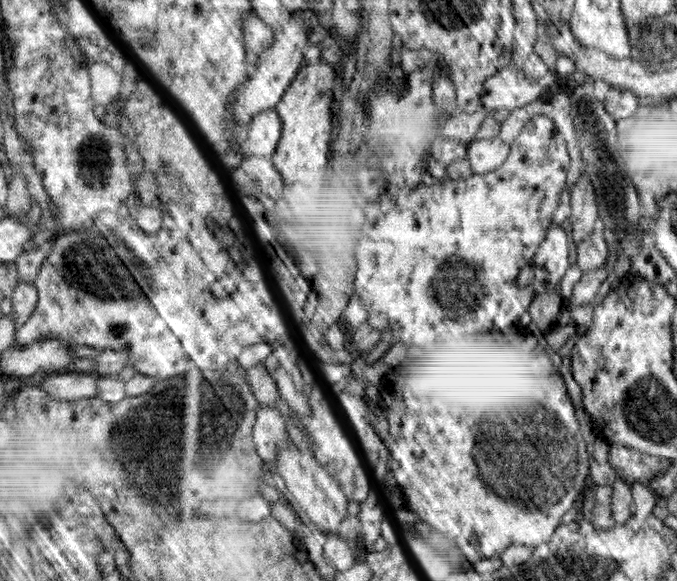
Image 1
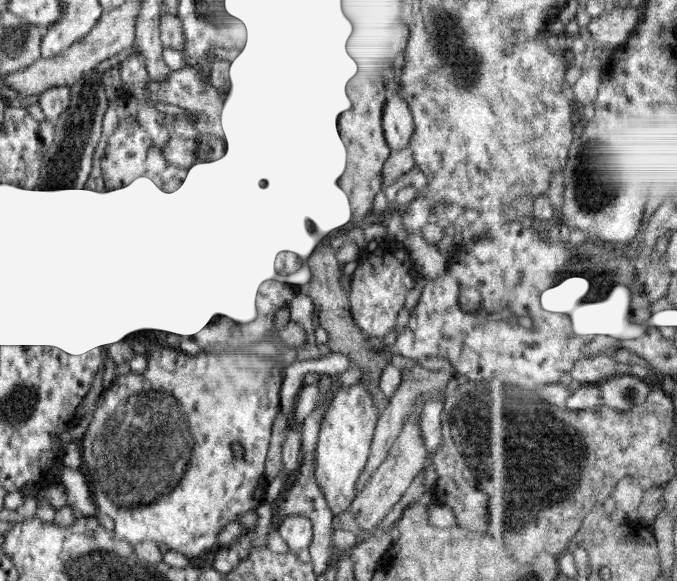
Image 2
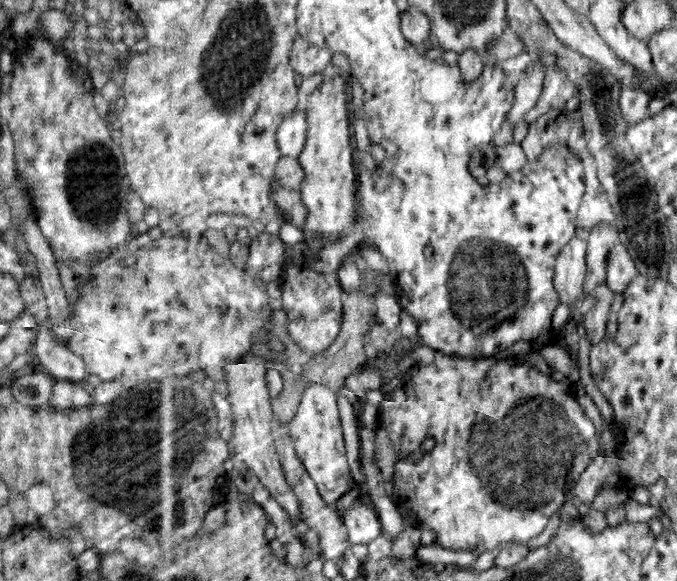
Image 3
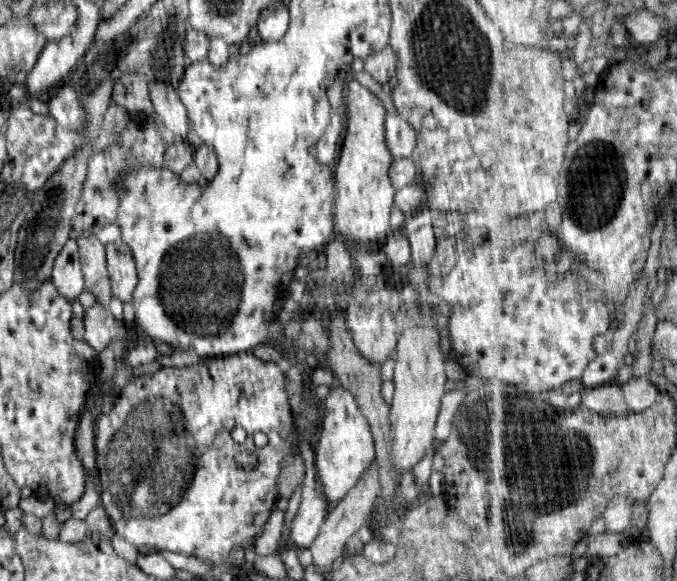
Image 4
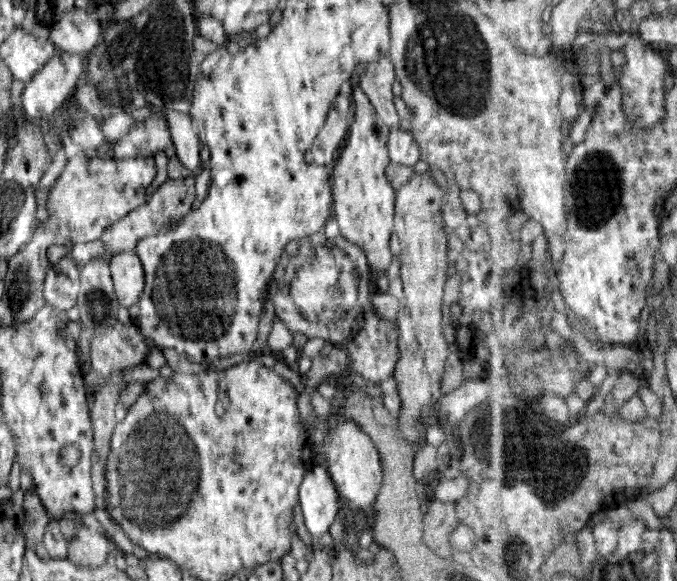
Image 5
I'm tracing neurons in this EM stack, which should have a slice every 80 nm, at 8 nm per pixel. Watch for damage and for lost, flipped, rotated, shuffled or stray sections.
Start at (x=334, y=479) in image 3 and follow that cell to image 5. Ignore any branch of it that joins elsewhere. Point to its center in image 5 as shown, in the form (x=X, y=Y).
(x=353, y=460)

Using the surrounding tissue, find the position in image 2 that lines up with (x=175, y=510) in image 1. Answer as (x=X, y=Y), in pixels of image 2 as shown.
(x=508, y=515)

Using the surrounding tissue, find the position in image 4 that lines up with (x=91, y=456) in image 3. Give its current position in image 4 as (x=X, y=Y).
(x=572, y=460)

